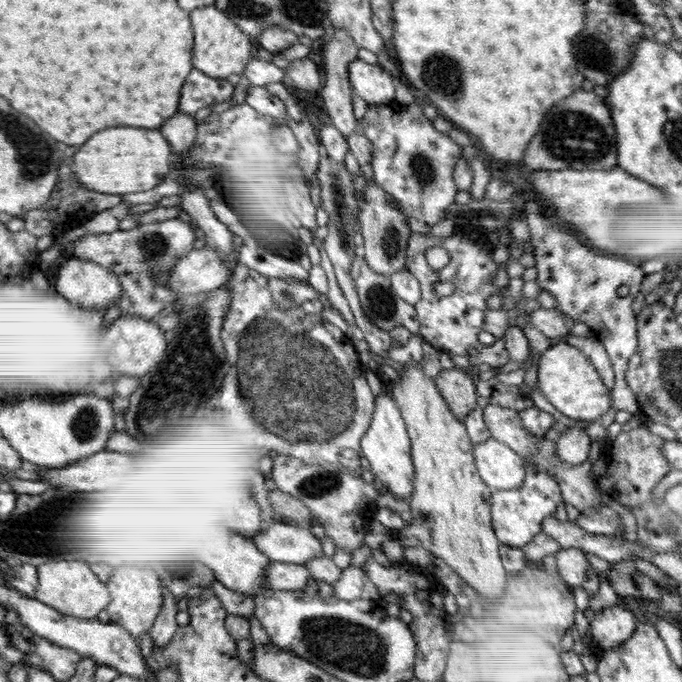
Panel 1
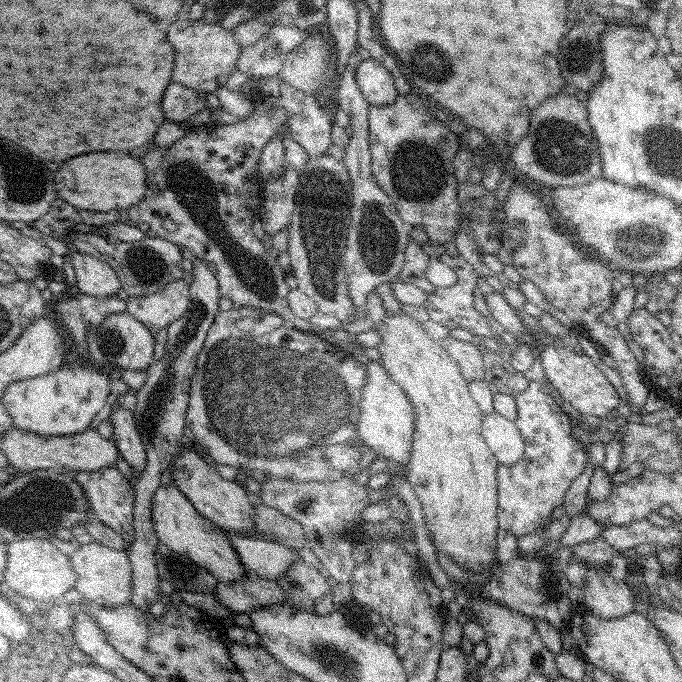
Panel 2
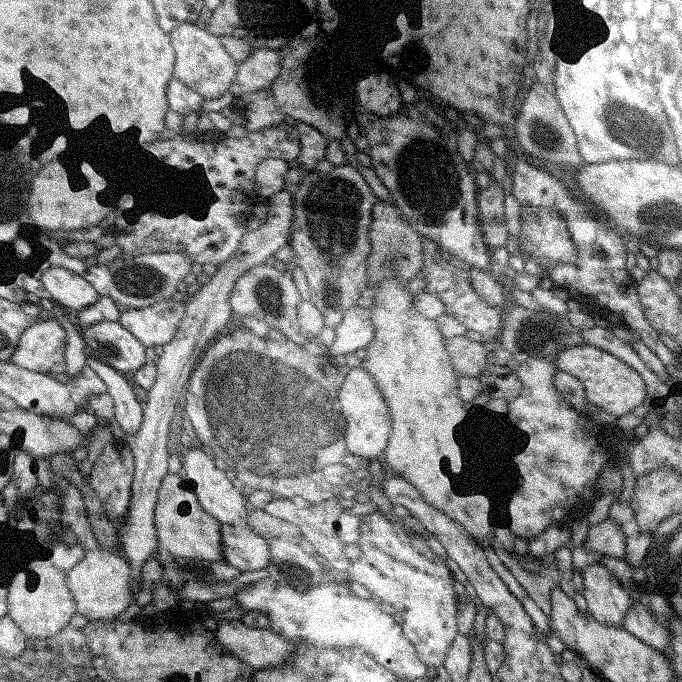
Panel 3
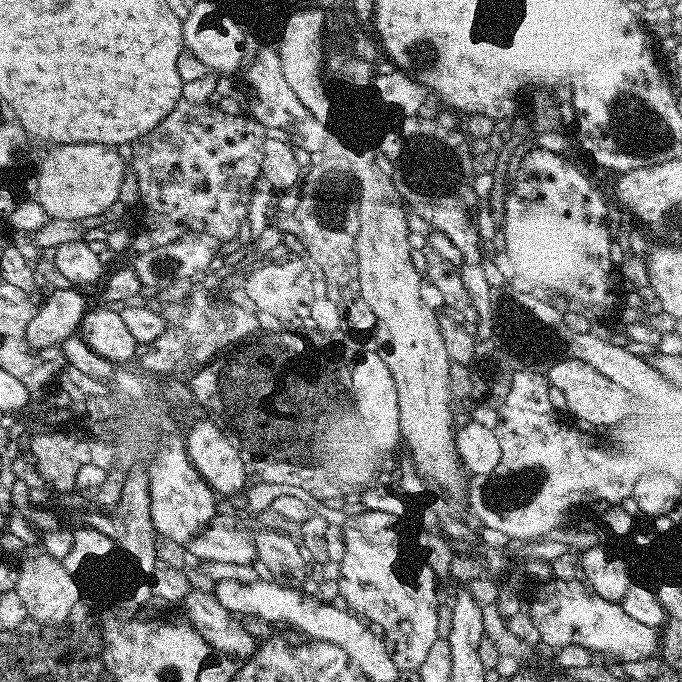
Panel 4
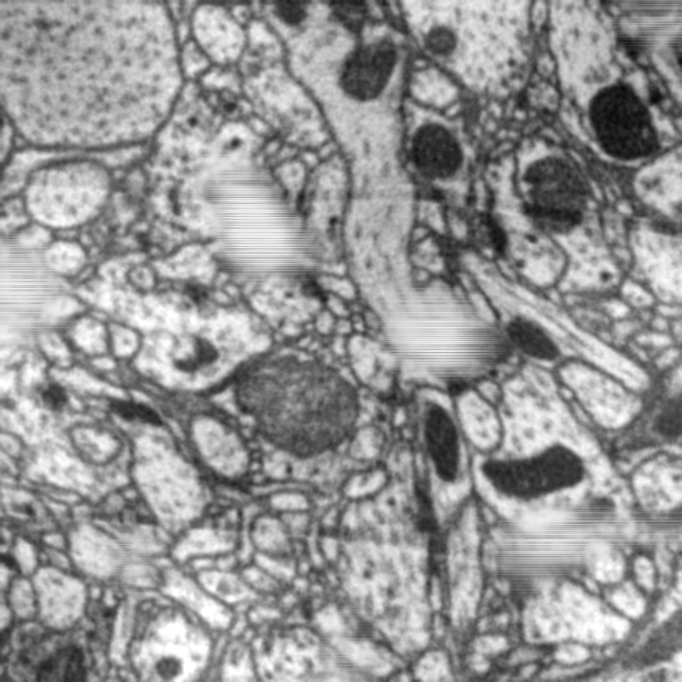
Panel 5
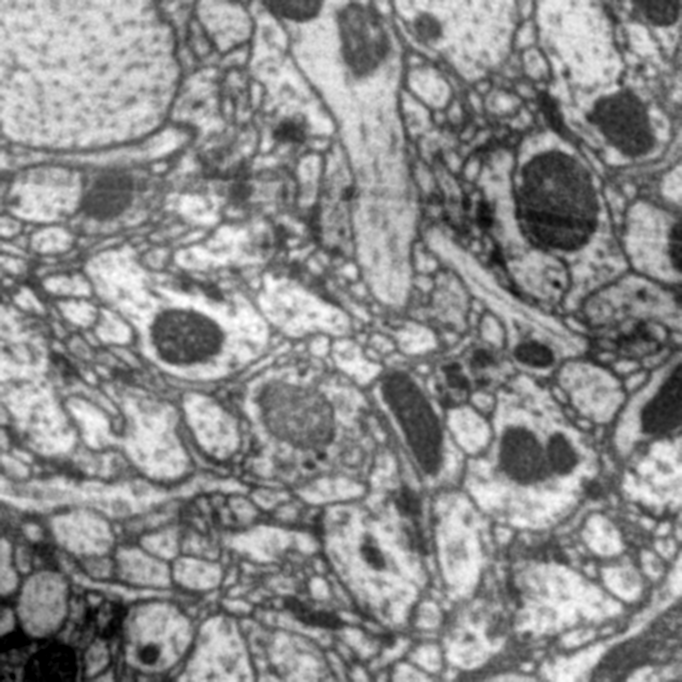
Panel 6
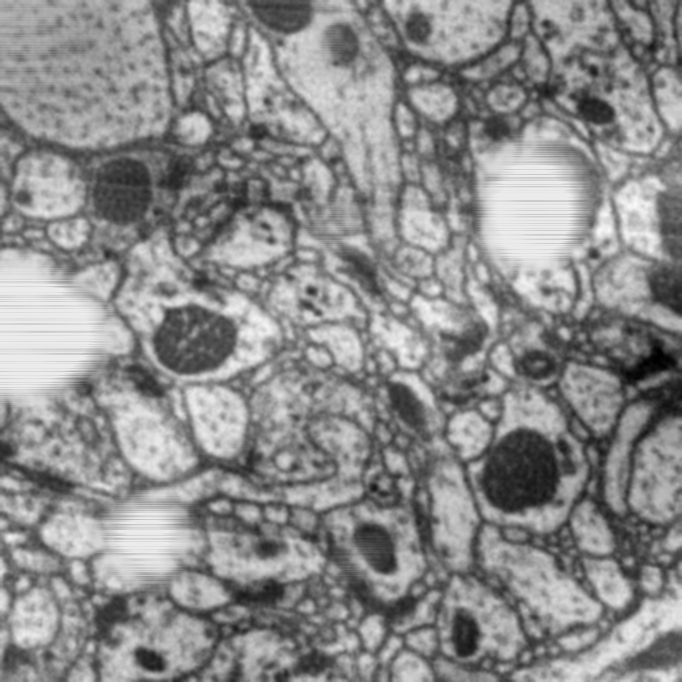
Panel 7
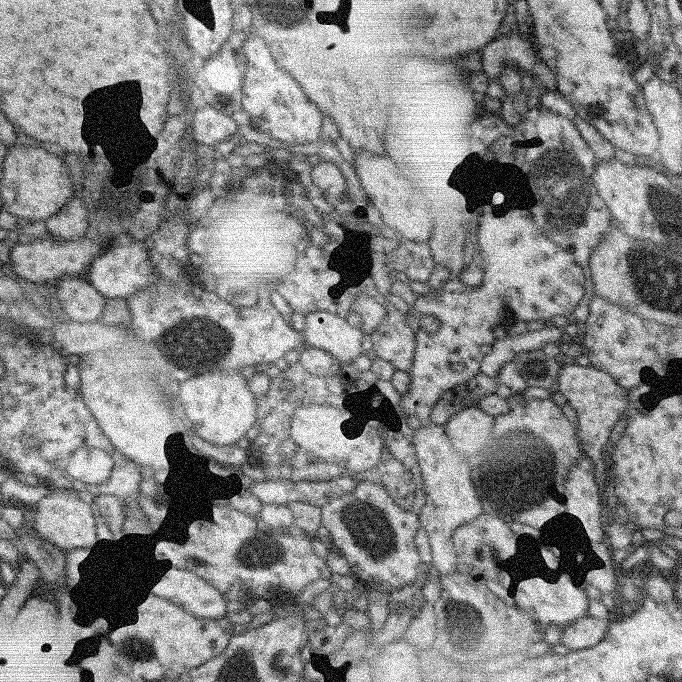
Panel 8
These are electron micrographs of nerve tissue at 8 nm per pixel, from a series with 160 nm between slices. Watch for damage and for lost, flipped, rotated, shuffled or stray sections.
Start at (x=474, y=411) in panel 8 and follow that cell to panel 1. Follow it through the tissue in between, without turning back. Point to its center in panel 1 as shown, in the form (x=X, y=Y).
(x=498, y=466)

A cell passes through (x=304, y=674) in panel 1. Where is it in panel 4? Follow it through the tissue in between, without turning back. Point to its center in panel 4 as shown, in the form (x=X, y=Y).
(x=215, y=623)

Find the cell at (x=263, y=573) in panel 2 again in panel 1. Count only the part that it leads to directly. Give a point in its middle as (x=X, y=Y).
(x=284, y=542)

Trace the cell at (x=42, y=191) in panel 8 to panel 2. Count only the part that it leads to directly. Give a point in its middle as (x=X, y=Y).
(x=108, y=181)

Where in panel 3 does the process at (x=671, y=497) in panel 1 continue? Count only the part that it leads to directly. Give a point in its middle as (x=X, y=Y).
(x=654, y=498)

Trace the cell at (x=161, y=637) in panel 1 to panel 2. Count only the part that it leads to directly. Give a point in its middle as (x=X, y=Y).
(x=160, y=412)

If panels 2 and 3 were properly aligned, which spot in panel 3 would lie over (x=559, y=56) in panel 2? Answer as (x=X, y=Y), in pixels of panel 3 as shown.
(x=531, y=47)

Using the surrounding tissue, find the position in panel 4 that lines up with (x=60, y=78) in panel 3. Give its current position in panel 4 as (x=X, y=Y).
(x=68, y=67)

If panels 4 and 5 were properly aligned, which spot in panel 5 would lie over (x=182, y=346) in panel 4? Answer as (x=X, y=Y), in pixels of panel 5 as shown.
(x=179, y=358)

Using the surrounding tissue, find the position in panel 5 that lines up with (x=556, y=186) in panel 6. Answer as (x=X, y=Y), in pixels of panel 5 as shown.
(x=553, y=180)

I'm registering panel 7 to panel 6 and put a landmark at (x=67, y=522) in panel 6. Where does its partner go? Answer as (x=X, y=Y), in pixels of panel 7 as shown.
(x=65, y=532)

